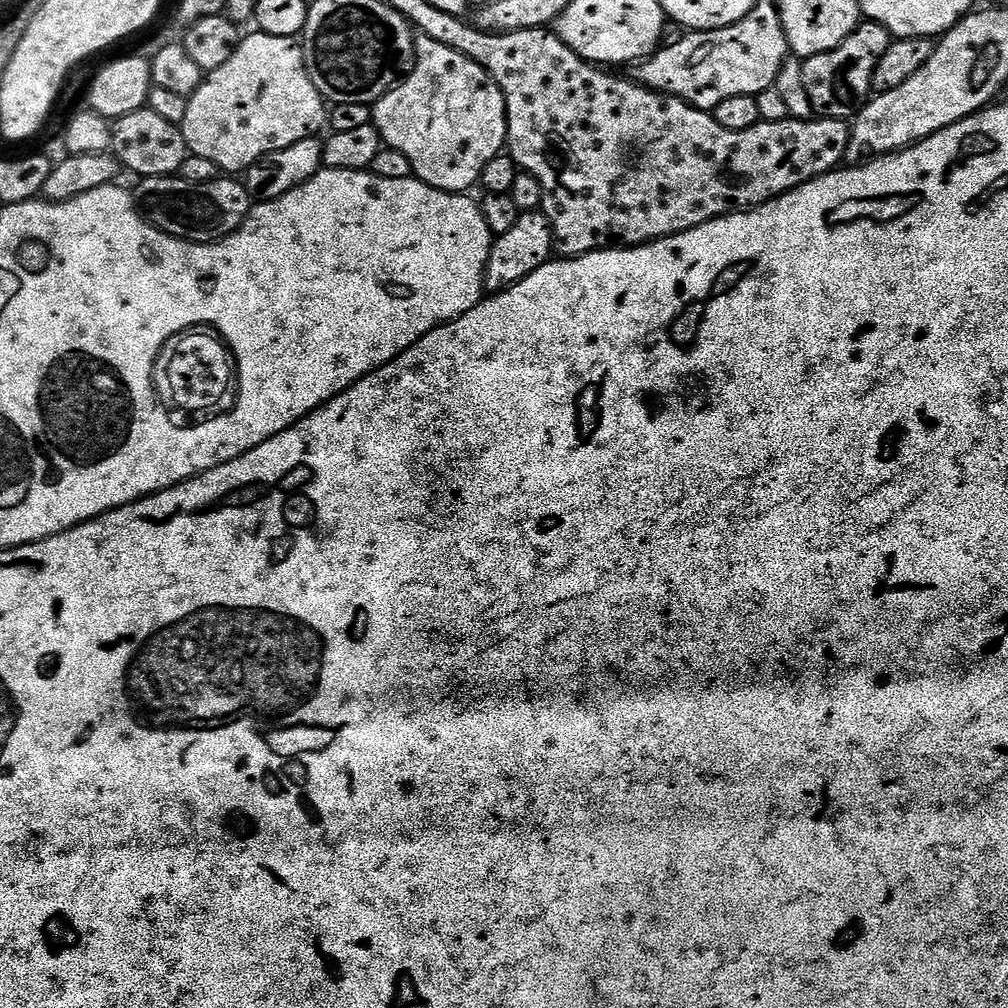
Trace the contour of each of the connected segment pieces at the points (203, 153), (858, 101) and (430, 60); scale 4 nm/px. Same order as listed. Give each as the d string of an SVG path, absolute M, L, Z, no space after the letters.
M259 30L241 39L238 50L218 70L207 73L200 89L188 97L186 118L180 123L180 132L186 138L186 146L191 155L207 158L214 162L221 173L247 173L258 158L274 150L286 150L294 142L302 142L307 136L316 136L319 128L326 124L326 101L314 86L304 61L304 50L297 37L275 37Z
M864 20L834 50L826 50L826 54L814 54L800 66L802 84L806 86L806 94L810 94L813 113L821 117L829 116L835 120L851 121L863 110L873 95L874 72L878 70L878 62L882 62L882 54L891 46L893 37L882 26L873 20Z
M420 34L416 36L416 62L411 72L392 88L381 100L377 100L372 108L372 123L380 132L381 141L387 147L398 150L398 154L406 154L406 158L410 161L413 177L421 180L423 184L429 184L431 188L437 188L443 192L459 192L467 193L468 188L477 187L480 184L480 175L482 170L486 170L486 162L490 162L496 156L501 155L505 151L506 141L508 139L508 115L506 114L506 102L502 90L498 86L498 82L494 82L494 78L486 68L478 66L478 62L474 62L470 58L466 58L458 50L454 50L450 46L442 46L442 42L434 42L434 38Z

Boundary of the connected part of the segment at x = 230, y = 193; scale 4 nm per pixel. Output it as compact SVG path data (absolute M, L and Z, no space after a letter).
M179 175L145 176L137 184L140 185L134 188L136 207L140 209L144 219L166 234L195 244L215 244L217 240L224 240L234 234L254 207L253 197L248 195L248 189L236 178L217 178L205 184L191 184Z

